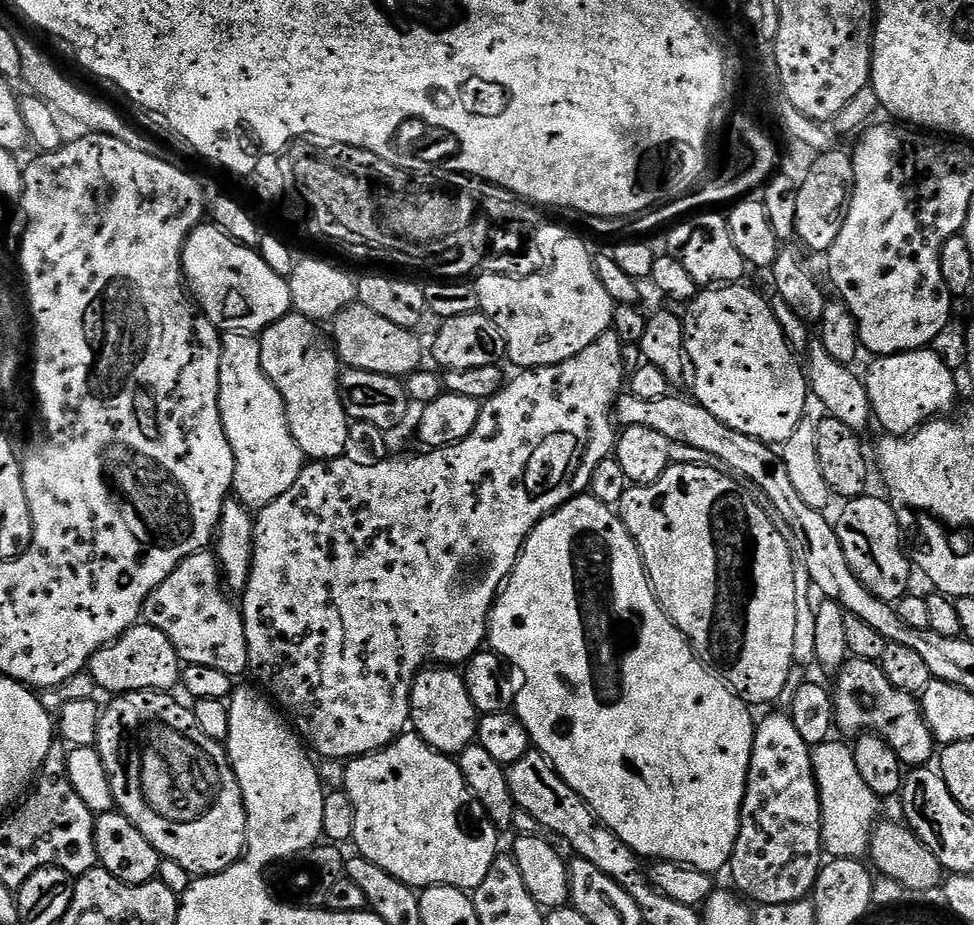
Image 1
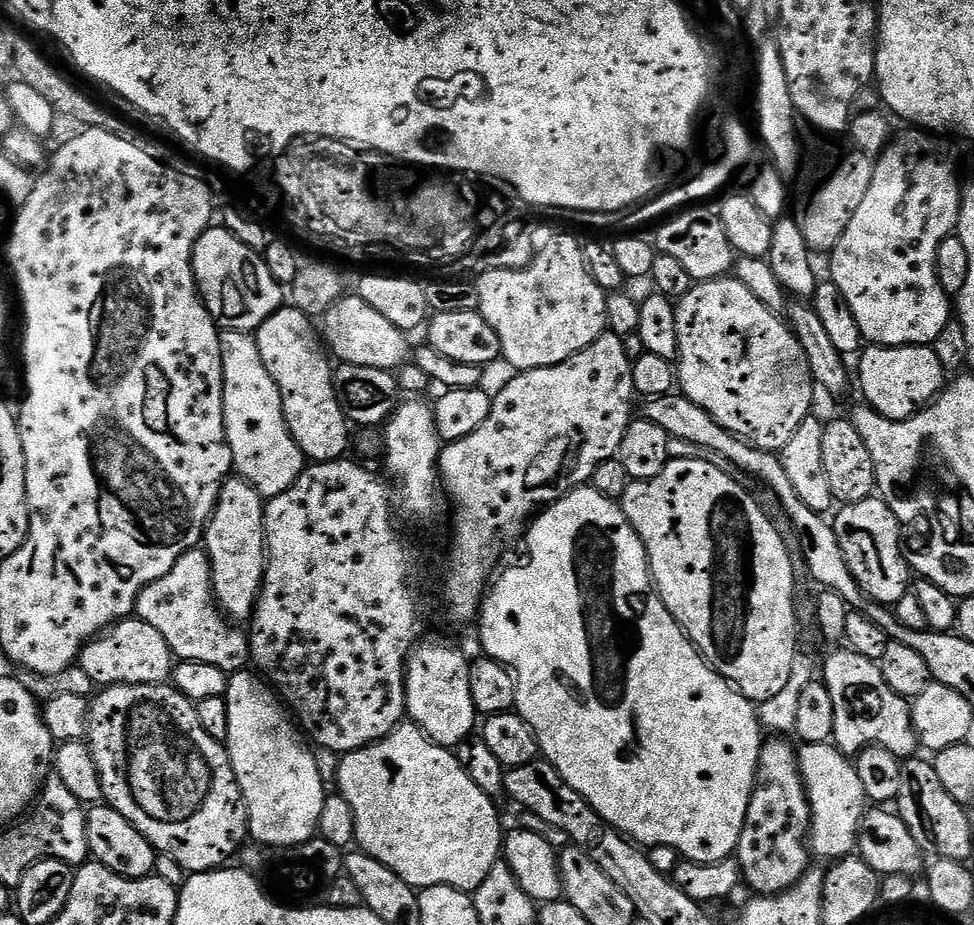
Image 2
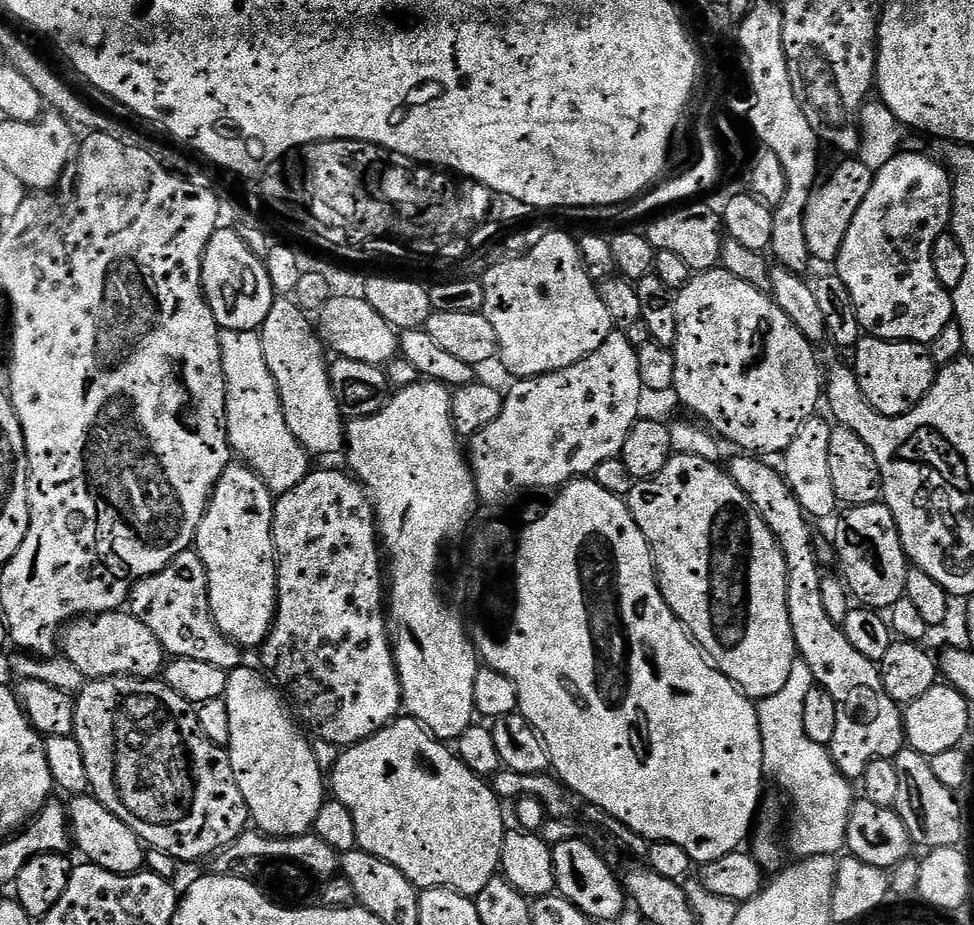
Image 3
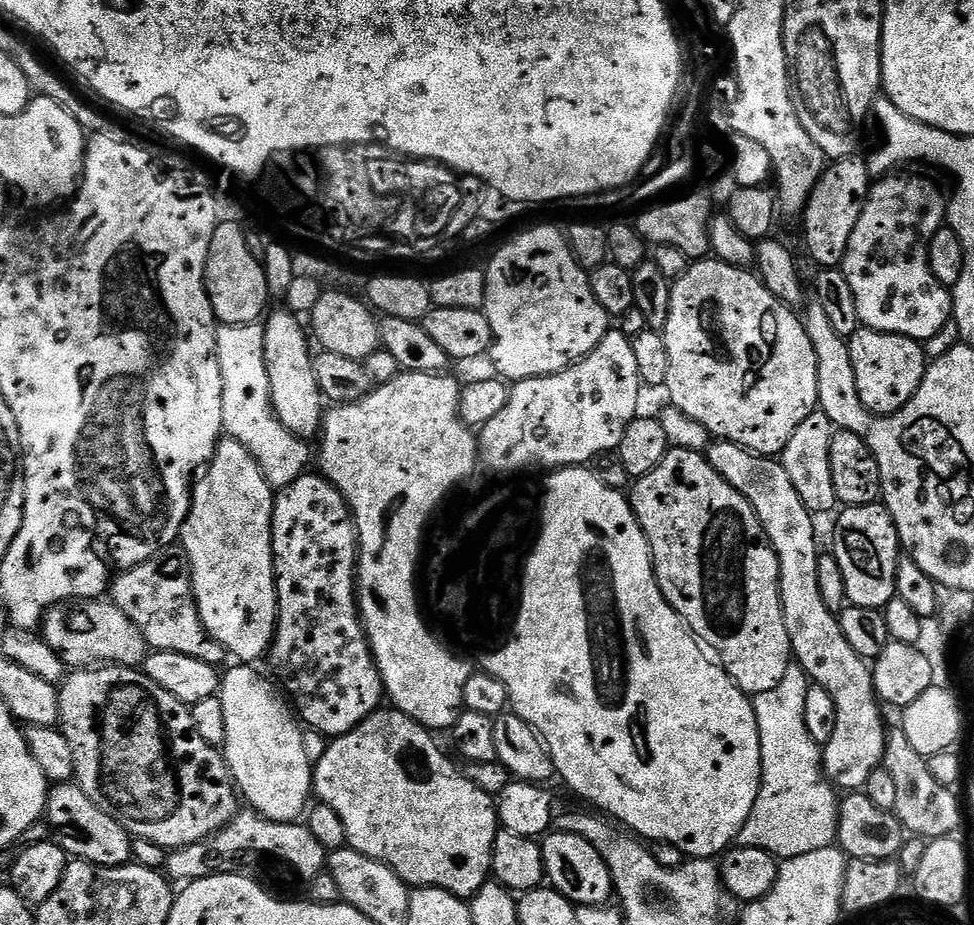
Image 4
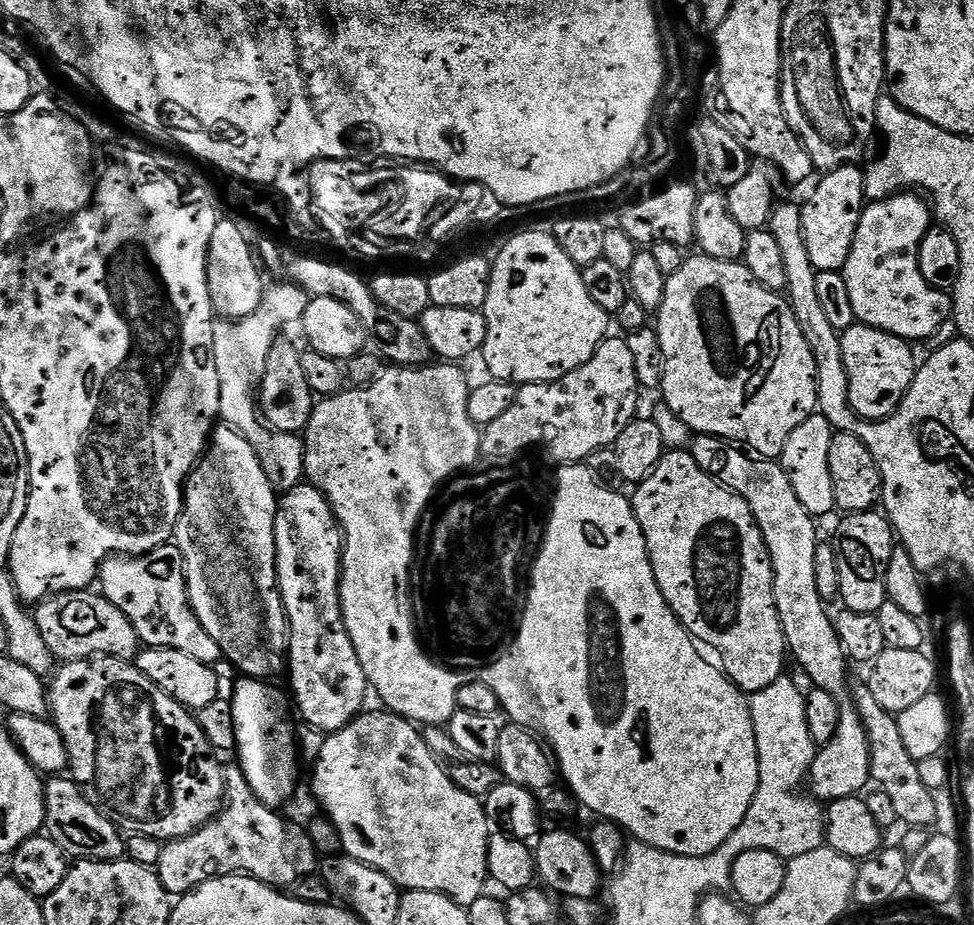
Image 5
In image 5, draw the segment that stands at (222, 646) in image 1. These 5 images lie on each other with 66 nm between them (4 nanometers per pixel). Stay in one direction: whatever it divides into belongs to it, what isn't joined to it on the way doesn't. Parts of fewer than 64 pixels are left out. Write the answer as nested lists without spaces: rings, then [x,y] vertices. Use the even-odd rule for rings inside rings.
[[[175,543],[160,544],[141,556],[108,557],[100,566],[98,588],[111,604],[130,618],[130,626],[134,626],[141,645],[182,650],[182,654],[190,654],[190,658],[198,658],[203,664],[221,663],[220,644],[206,634],[202,622],[198,622],[198,614],[192,609],[184,559]]]

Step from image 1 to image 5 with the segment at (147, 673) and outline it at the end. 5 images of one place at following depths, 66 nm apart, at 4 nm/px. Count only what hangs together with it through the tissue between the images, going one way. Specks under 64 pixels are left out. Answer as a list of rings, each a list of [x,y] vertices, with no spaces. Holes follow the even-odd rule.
[[[92,590],[49,596],[35,605],[34,617],[44,643],[60,662],[87,660],[89,656],[113,656],[131,661],[142,647],[134,626],[130,626],[130,618],[103,594]]]

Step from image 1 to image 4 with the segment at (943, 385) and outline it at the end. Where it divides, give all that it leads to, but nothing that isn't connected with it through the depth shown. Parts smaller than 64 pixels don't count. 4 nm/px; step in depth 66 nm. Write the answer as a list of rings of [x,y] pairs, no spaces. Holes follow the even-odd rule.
[[[859,327],[854,335],[847,337],[850,362],[854,366],[854,382],[858,386],[858,398],[875,416],[889,416],[914,398],[918,386],[924,377],[926,359],[924,360],[925,345],[918,340],[911,340],[909,336],[899,336],[889,332],[879,332],[873,328]]]

